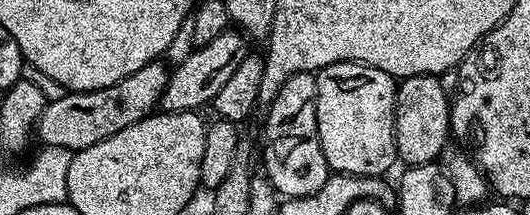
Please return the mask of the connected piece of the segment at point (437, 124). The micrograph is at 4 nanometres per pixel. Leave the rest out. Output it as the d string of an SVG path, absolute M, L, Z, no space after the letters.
M423 74L422 76L410 76L403 79L396 87L396 157L405 167L417 166L418 164L426 164L427 162L436 162L439 154L443 152L444 145L450 142L450 127L444 123L444 117L450 113L450 94L444 91L444 86L439 77L435 74Z

